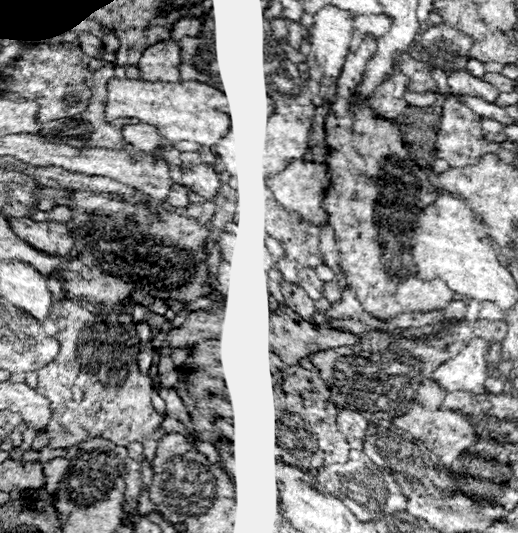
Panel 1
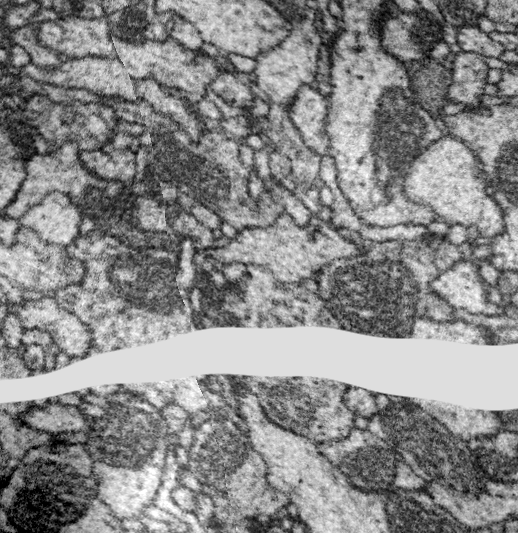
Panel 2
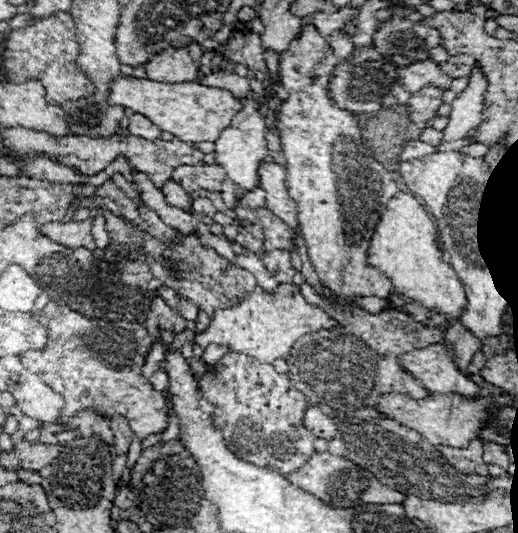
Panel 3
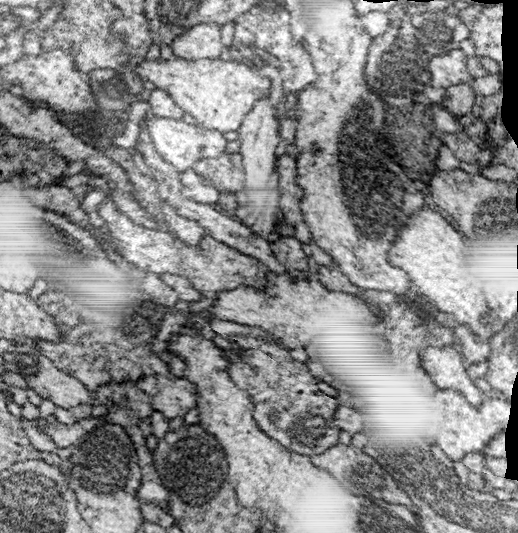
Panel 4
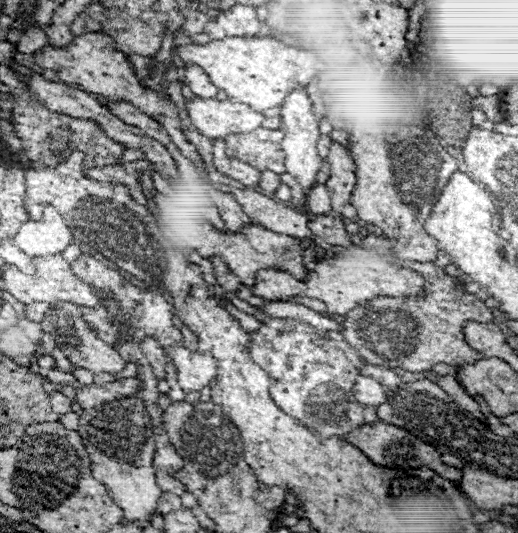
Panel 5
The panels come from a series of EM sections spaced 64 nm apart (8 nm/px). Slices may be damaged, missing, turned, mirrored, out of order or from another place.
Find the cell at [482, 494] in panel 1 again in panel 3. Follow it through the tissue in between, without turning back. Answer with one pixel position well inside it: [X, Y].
[470, 461]

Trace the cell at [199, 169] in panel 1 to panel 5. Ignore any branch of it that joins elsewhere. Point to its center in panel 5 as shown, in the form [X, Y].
[262, 149]

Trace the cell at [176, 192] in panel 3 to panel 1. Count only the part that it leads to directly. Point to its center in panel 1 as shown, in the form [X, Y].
[178, 197]

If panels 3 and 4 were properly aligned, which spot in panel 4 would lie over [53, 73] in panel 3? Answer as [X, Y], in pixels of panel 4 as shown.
[83, 44]

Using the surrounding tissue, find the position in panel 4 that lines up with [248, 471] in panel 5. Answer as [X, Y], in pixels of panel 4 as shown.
[231, 494]

